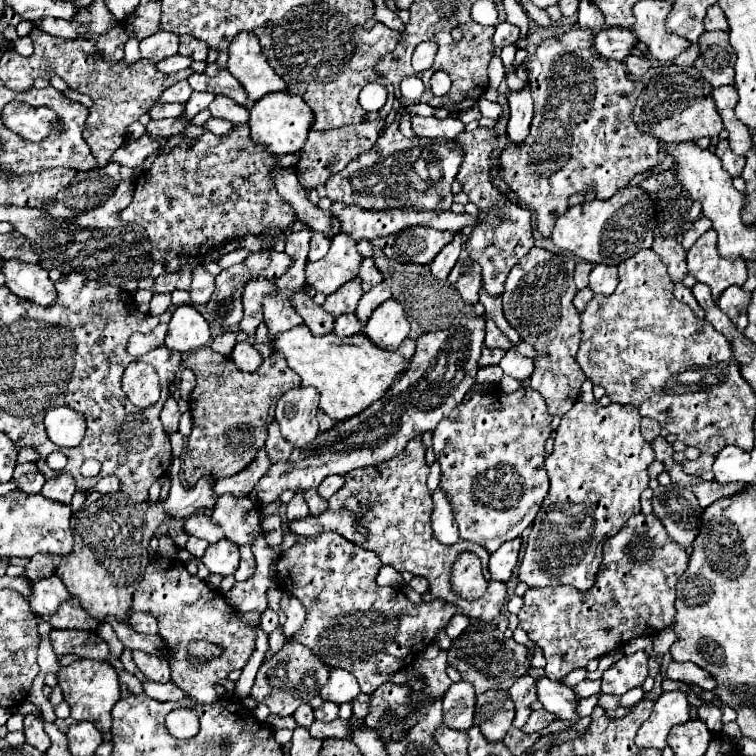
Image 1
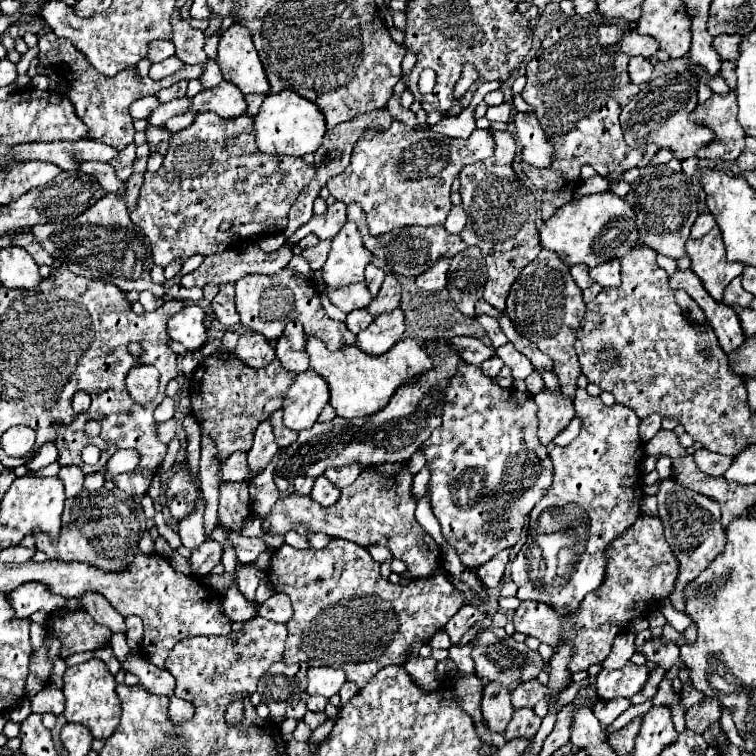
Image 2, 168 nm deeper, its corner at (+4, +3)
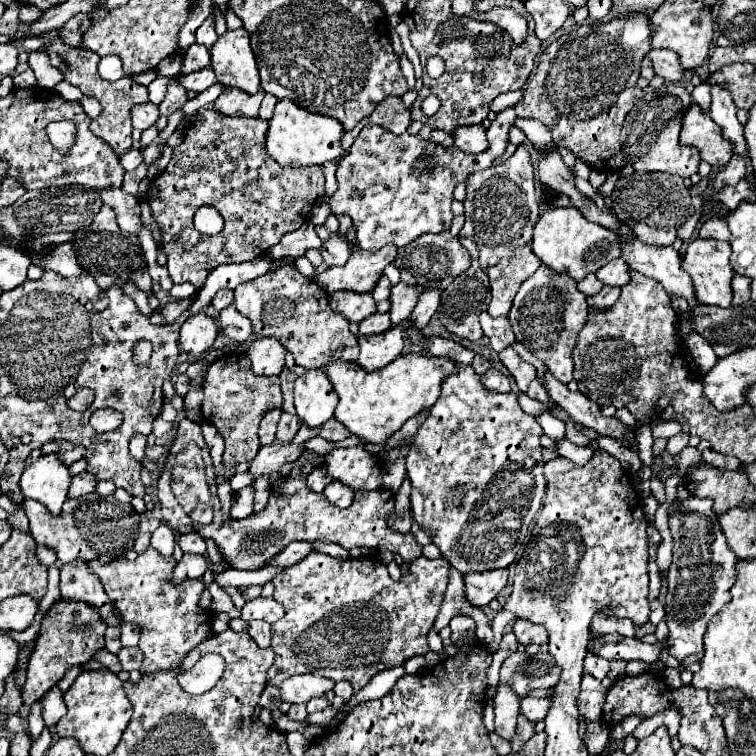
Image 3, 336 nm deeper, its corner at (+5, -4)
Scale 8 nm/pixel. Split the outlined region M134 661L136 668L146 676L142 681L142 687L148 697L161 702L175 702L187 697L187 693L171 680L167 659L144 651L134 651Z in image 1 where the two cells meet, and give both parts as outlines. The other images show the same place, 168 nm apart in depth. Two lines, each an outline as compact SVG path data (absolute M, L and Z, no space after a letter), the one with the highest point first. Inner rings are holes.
M134 651L134 661L136 662L136 668L146 677L153 678L153 681L171 681L167 659L161 659L156 655L144 653L144 651Z
M144 677L142 687L148 697L155 701L161 702L175 702L187 697L180 687L177 687L173 681L159 682L153 681L153 678Z

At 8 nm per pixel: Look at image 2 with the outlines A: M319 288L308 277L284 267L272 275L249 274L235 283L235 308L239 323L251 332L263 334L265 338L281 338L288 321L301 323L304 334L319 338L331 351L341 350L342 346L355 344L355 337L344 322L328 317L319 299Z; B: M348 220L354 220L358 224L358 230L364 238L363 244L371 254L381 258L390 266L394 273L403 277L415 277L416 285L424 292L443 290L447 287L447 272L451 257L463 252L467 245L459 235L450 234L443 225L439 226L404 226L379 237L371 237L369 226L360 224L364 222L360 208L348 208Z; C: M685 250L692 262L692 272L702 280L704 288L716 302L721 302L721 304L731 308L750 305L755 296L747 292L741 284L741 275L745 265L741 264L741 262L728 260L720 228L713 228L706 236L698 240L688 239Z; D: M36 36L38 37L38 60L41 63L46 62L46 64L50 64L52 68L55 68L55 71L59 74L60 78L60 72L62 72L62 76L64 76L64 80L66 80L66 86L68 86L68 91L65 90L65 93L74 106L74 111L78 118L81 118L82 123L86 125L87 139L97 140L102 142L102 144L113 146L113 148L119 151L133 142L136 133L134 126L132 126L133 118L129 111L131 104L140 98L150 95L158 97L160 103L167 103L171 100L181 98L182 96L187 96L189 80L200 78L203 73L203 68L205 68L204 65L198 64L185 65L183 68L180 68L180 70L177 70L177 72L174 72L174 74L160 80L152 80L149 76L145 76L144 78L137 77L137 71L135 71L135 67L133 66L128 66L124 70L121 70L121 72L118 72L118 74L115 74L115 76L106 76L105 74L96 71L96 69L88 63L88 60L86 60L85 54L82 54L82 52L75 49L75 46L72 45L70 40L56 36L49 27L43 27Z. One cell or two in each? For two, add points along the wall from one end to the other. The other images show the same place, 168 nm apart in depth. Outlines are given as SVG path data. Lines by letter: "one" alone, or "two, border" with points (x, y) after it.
A: one
B: two, border (450, 257), (441, 256), (415, 277)
C: two, border (740, 277), (734, 277), (725, 286), (721, 301)
D: two, border (188, 81), (186, 79), (179, 79), (167, 87), (162, 87), (154, 94)

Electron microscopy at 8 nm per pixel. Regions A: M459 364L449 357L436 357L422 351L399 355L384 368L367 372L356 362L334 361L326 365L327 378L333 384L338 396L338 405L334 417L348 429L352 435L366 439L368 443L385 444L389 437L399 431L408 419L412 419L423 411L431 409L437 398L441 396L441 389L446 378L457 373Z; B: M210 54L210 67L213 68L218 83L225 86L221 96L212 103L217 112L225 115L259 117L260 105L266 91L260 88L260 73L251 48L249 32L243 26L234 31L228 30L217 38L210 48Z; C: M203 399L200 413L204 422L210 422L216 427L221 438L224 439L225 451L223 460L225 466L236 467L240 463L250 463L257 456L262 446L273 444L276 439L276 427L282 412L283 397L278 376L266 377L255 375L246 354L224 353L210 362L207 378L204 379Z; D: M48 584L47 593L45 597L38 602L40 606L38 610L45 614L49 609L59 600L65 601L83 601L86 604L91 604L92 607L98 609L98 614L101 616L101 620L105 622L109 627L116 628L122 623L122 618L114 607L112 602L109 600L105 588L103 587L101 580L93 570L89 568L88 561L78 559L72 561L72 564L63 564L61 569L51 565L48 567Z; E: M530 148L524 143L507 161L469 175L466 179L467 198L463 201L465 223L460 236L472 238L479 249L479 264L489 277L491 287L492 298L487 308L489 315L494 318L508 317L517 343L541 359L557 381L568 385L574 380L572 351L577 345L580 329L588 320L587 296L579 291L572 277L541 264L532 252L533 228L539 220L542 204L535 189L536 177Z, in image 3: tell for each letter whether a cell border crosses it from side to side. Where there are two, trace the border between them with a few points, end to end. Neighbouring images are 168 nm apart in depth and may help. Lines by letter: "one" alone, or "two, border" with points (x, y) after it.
A: one
B: two, border (225, 87), (234, 86), (250, 93), (260, 88)
C: two, border (281, 408), (271, 408), (260, 419), (257, 440), (262, 445)
D: two, border (60, 569), (59, 584), (60, 598)
E: two, border (542, 264), (519, 286), (507, 313), (508, 316)

